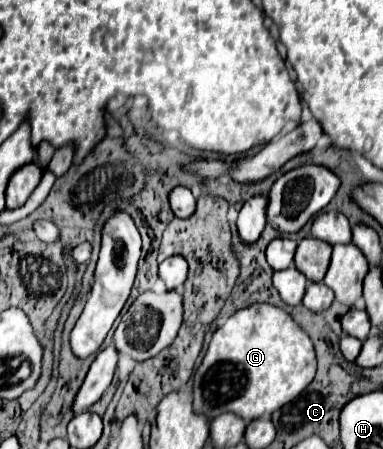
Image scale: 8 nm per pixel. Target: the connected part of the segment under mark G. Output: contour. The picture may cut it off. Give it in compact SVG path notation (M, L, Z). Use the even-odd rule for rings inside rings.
M252 304L234 312L226 324L214 332L202 364L192 376L192 406L196 414L204 414L208 420L214 420L224 412L232 412L248 424L256 418L270 418L272 412L292 402L312 382L314 374L316 354L312 342L298 328L298 324L290 320L288 312L272 308L270 304Z

